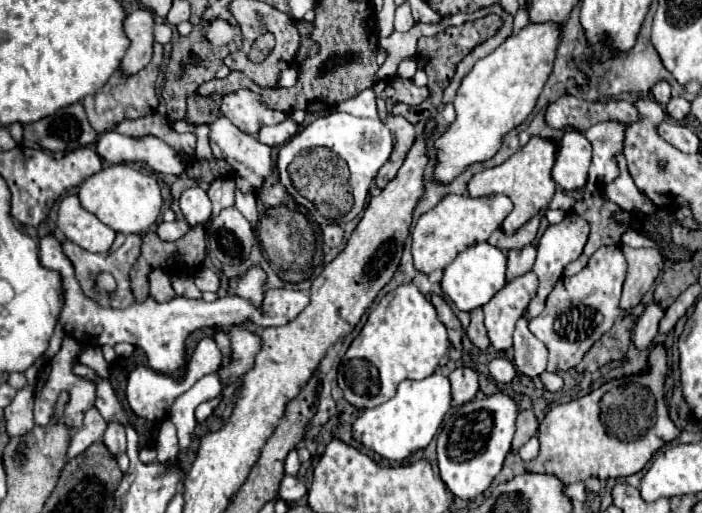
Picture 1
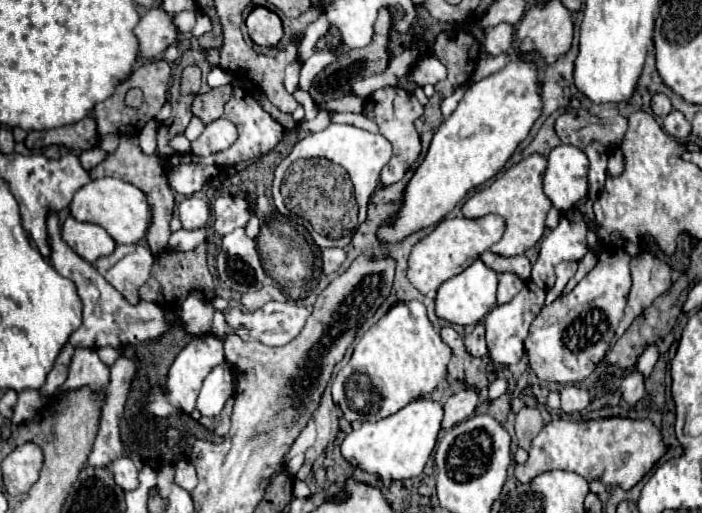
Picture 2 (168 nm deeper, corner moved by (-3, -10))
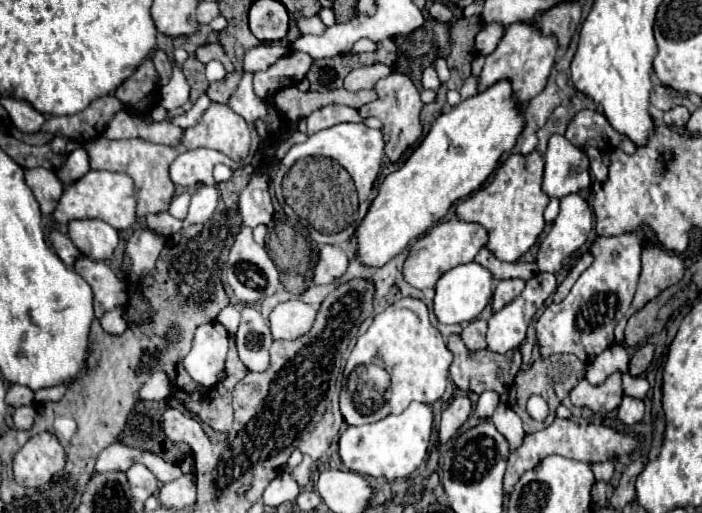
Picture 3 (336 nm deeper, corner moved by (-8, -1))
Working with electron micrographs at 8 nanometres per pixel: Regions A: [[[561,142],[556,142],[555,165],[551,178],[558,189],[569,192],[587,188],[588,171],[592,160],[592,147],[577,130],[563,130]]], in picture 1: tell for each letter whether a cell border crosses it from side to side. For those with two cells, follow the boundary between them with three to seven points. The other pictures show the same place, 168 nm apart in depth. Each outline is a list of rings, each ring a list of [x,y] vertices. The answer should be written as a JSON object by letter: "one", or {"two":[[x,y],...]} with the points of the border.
{"A":"one"}

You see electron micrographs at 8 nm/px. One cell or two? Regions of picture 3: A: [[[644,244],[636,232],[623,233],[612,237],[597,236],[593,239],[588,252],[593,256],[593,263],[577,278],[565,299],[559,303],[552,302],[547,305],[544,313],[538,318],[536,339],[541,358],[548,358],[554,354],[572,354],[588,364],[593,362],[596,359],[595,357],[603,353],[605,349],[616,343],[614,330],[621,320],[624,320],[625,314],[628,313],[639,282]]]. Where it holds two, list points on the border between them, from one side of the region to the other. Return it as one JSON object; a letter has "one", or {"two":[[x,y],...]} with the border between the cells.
{"A":"one"}

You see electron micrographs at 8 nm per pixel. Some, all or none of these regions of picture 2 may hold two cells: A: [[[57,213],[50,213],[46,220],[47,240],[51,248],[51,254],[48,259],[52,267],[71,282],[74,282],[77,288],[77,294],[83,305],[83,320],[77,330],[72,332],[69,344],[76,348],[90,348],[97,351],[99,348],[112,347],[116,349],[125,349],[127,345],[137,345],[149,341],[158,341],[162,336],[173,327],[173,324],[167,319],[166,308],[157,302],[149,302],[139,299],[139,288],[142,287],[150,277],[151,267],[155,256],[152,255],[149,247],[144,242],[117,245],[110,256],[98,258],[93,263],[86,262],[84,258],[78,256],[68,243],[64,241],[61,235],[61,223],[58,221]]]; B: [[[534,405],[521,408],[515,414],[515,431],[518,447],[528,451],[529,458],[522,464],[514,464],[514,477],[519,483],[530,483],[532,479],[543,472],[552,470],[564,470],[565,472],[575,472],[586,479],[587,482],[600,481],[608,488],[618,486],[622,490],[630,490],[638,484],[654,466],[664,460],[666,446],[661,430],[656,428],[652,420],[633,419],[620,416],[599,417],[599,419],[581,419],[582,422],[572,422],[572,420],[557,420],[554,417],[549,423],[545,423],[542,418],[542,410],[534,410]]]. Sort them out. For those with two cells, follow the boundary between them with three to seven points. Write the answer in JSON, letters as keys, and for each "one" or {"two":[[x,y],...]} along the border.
{"A":{"two":[[93,263],[93,267],[129,303],[134,304],[139,299]]},"B":{"two":[[545,423],[531,440],[528,450]]}}

